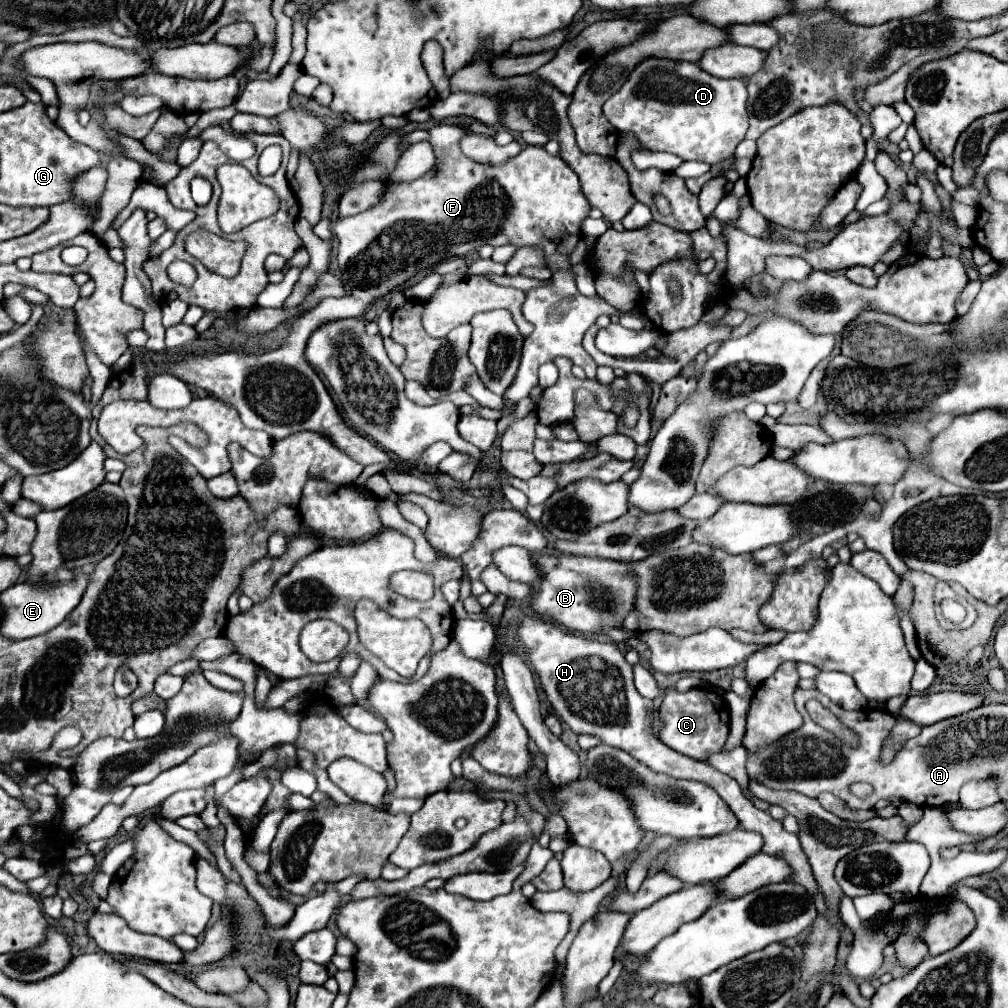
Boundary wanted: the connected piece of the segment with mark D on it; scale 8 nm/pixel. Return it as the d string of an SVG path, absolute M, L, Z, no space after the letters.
M646 58L630 72L624 86L606 100L604 114L616 130L632 132L648 150L670 152L680 156L682 160L700 160L708 164L718 164L734 156L736 146L742 142L748 130L746 98L748 92L744 80L738 78L722 80L716 76L708 76L708 72L704 72L698 64L692 62Z

